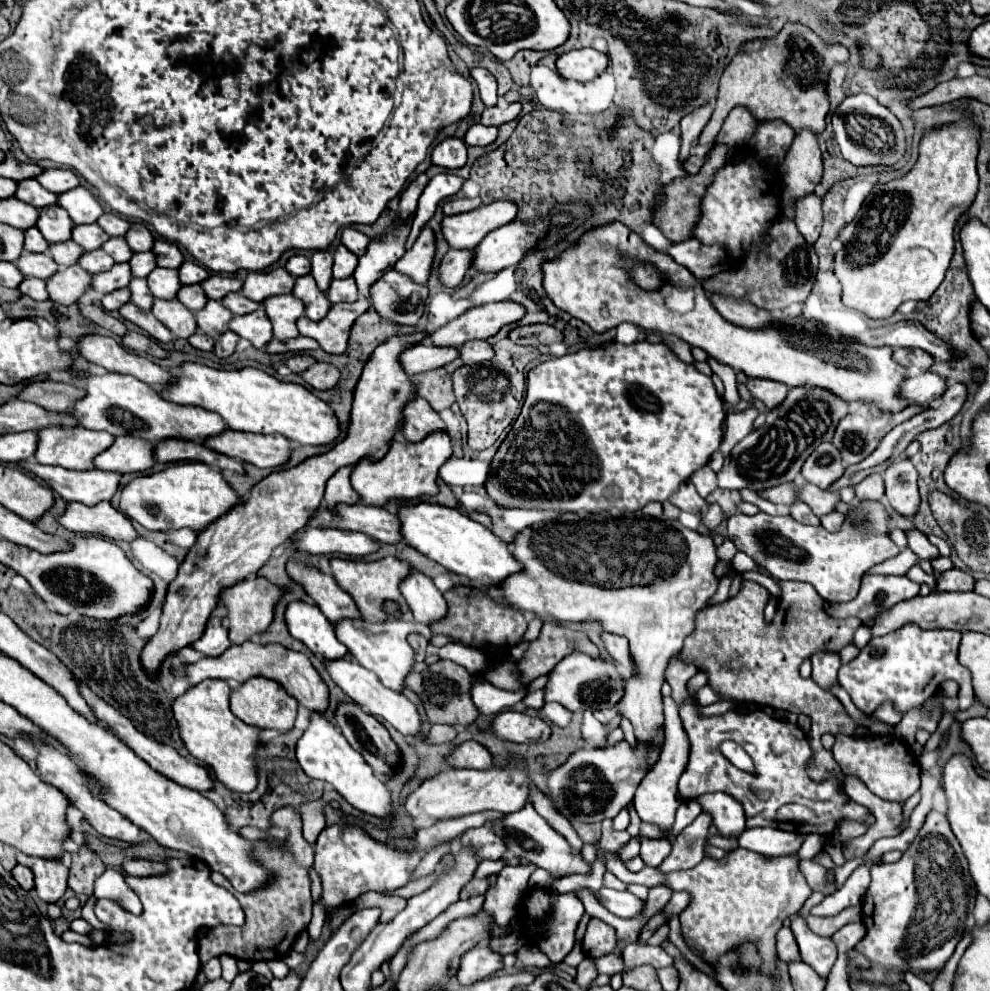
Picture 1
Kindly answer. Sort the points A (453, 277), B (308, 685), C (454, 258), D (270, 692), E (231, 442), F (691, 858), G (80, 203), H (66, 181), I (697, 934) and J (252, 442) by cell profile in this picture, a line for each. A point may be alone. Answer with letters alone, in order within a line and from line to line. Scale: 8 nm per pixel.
A C
B
D
E J
F
G
H
I

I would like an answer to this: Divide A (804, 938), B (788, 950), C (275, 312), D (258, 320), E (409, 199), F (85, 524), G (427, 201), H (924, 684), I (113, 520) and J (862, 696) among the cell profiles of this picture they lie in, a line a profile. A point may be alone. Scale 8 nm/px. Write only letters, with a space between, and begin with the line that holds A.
A
B
C
D
E
F I
G
H J

